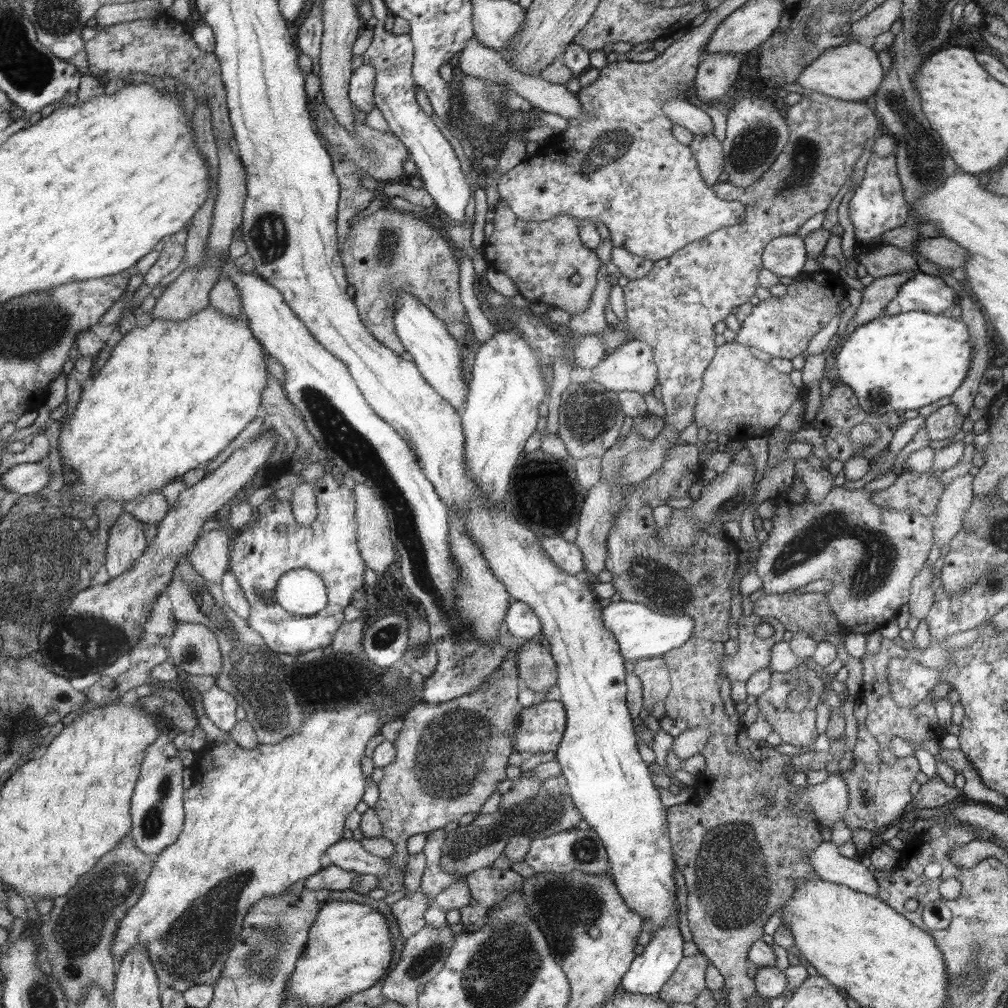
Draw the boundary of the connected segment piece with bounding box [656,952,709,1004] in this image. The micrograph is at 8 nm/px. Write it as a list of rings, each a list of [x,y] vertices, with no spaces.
[[[701,952],[695,957],[683,957],[672,976],[656,995],[665,1003],[682,1002],[690,1004],[706,988],[704,975],[709,958]]]

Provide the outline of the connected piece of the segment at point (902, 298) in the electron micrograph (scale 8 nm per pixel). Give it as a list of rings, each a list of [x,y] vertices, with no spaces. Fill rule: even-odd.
[[[918,271],[901,286],[898,295],[884,308],[884,315],[896,316],[910,312],[945,314],[957,302],[955,291],[942,278]]]

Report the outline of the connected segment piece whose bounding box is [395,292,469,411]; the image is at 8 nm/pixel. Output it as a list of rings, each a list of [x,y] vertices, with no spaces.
[[[402,292],[398,295],[395,314],[396,332],[400,340],[406,347],[408,353],[412,355],[416,367],[422,372],[423,377],[443,395],[445,399],[456,410],[462,410],[465,406],[465,398],[469,391],[469,382],[464,376],[462,368],[462,345],[452,337],[445,322],[430,310],[423,302],[420,302],[416,295]]]

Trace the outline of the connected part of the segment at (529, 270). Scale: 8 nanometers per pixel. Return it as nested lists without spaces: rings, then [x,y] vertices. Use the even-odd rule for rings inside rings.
[[[502,199],[493,212],[494,229],[483,245],[483,258],[488,268],[498,270],[511,279],[518,293],[530,300],[530,303],[542,303],[548,309],[557,307],[572,315],[588,310],[591,306],[590,296],[595,293],[599,282],[596,274],[602,263],[595,250],[584,246],[579,235],[580,220],[561,214],[544,222],[526,222]],[[526,230],[530,230],[528,235]],[[573,274],[582,277],[580,283],[570,283]]]

